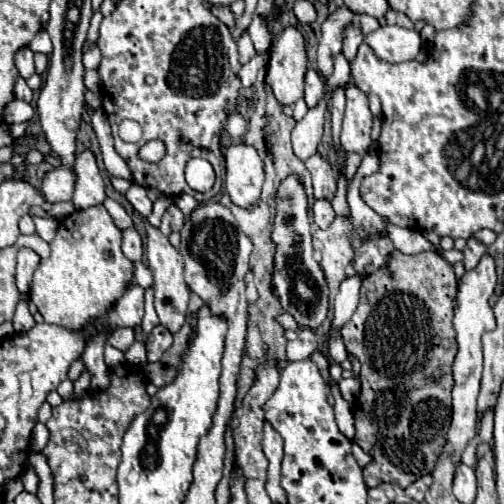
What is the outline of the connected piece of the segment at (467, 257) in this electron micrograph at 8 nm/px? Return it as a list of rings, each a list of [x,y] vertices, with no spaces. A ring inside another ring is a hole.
[[[474,236],[468,238],[468,244],[464,248],[464,266],[466,266],[466,270],[472,270],[484,254],[486,254],[486,246],[480,240],[476,240]]]

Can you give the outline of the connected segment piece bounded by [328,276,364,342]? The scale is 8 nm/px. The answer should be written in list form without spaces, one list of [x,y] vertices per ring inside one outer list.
[[[352,276],[340,284],[340,292],[336,294],[336,300],[334,300],[334,318],[332,318],[332,324],[328,330],[328,342],[334,340],[336,336],[340,336],[342,326],[354,314],[354,310],[358,306],[358,298],[360,298],[358,292],[360,292],[362,280],[364,280],[362,276]]]

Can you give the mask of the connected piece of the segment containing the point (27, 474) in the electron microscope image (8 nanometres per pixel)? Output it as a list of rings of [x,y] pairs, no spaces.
[[[28,466],[24,472],[22,472],[22,482],[24,482],[24,488],[28,490],[28,492],[32,492],[32,494],[36,494],[36,486],[38,486],[38,476],[36,476],[36,472],[34,472],[34,468],[32,466]]]

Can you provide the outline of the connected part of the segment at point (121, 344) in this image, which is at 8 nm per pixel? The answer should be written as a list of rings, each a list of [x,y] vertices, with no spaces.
[[[114,328],[114,332],[108,336],[108,344],[118,348],[120,352],[126,352],[134,344],[134,330],[132,328]]]

